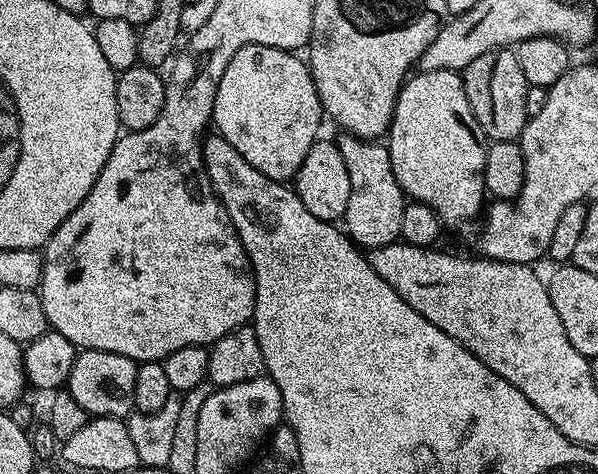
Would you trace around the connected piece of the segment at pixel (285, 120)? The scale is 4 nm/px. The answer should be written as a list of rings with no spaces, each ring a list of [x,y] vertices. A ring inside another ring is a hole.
[[[246,45],[229,59],[229,67],[225,67],[225,75],[221,75],[221,83],[217,87],[213,125],[218,136],[225,138],[233,148],[243,156],[249,164],[257,167],[269,179],[290,182],[305,163],[305,155],[309,155],[309,147],[320,136],[319,124],[325,121],[323,104],[319,101],[315,80],[311,78],[308,62],[303,61],[292,50],[278,49],[268,45]]]

